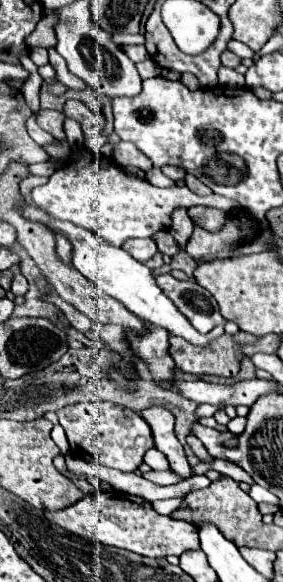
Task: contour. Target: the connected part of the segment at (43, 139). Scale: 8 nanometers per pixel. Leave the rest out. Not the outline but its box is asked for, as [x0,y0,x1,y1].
[26,116,57,147]

